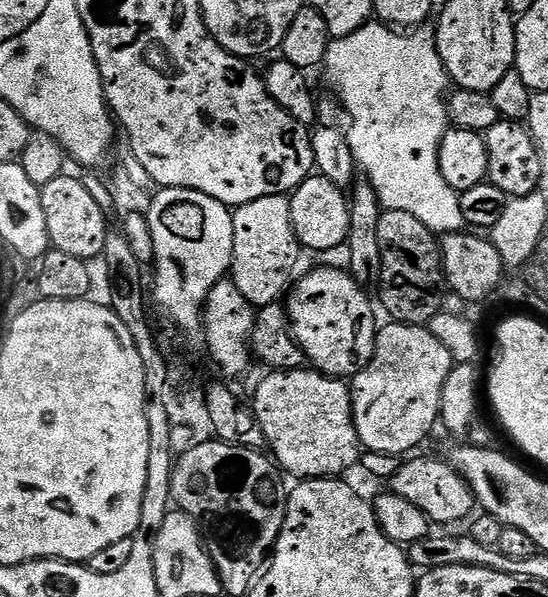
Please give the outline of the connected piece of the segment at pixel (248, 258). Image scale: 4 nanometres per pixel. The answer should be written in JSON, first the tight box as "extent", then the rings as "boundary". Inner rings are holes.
{"extent":[230,193,302,310],"boundary":[[[279,193],[266,195],[266,199],[254,199],[254,203],[238,205],[231,210],[234,255],[230,278],[257,310],[277,304],[293,284],[291,268],[297,261],[302,246],[294,235],[290,219],[291,202],[291,196]]]}

